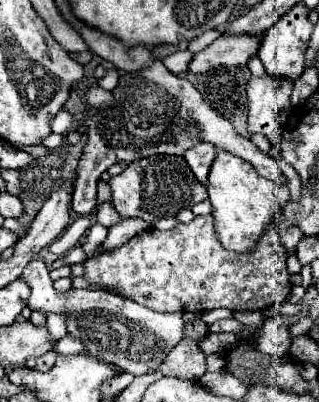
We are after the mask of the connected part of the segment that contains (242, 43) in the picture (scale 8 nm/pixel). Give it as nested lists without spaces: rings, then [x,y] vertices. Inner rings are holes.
[[[220,36],[208,48],[196,52],[190,60],[188,72],[204,74],[216,66],[240,66],[258,52],[258,36]]]

